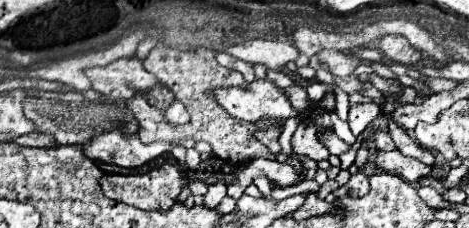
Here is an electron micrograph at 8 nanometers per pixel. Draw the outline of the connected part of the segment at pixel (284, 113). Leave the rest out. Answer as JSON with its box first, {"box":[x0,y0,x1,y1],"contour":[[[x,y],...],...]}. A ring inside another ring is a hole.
{"box":[213,79,303,123],"contour":[[[255,79],[247,87],[219,87],[213,89],[217,103],[239,121],[257,123],[261,119],[287,121],[291,117],[303,117],[287,99],[283,89],[269,79]]]}

